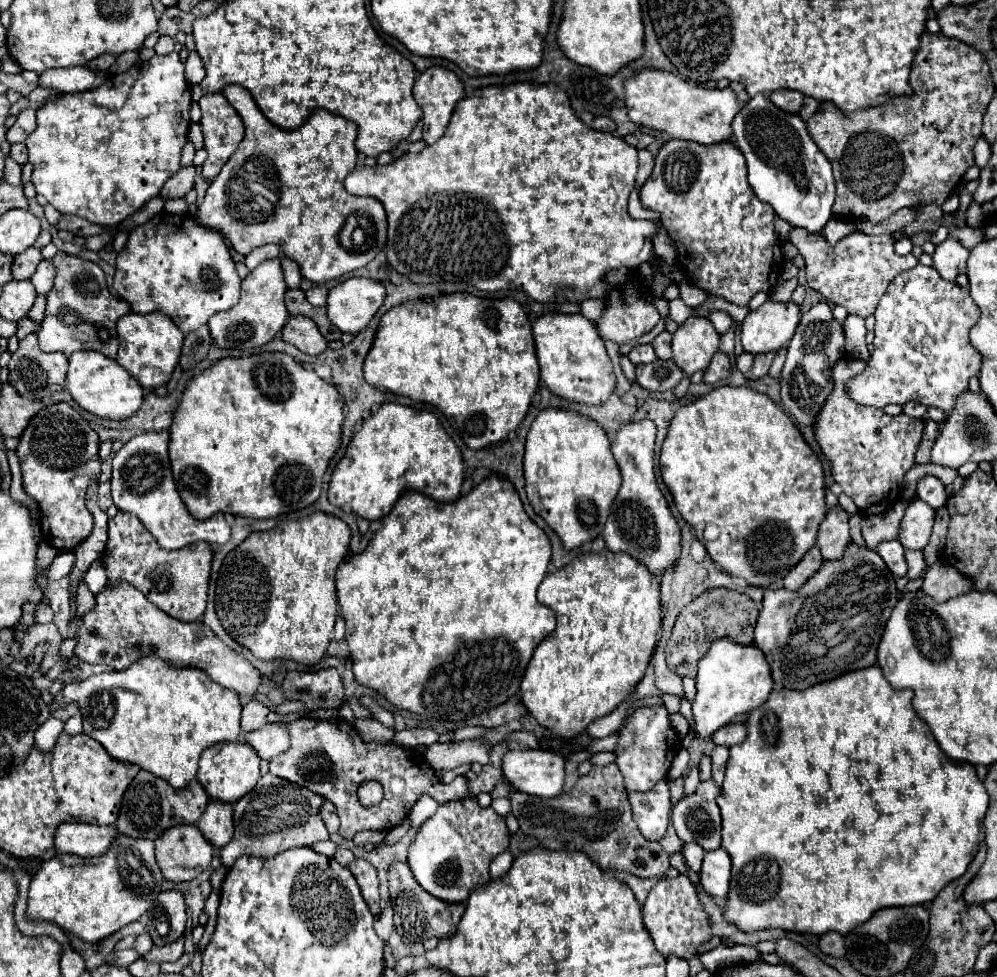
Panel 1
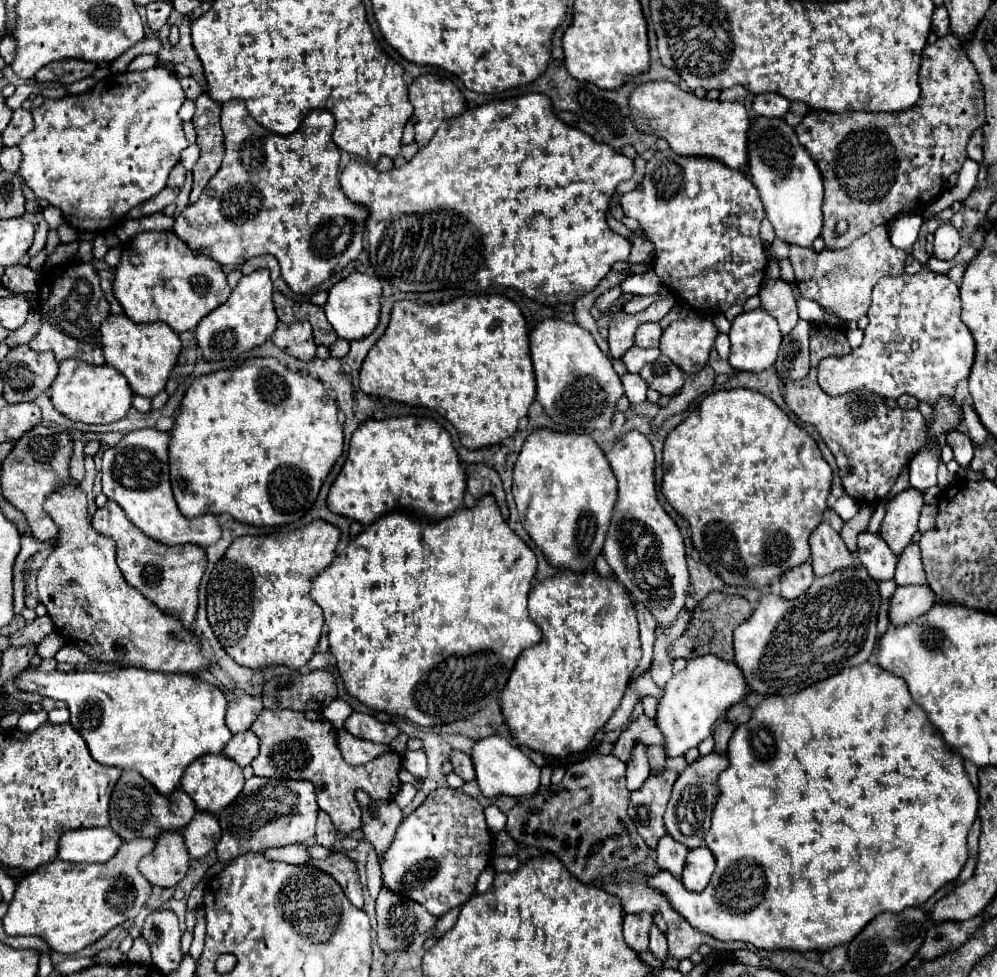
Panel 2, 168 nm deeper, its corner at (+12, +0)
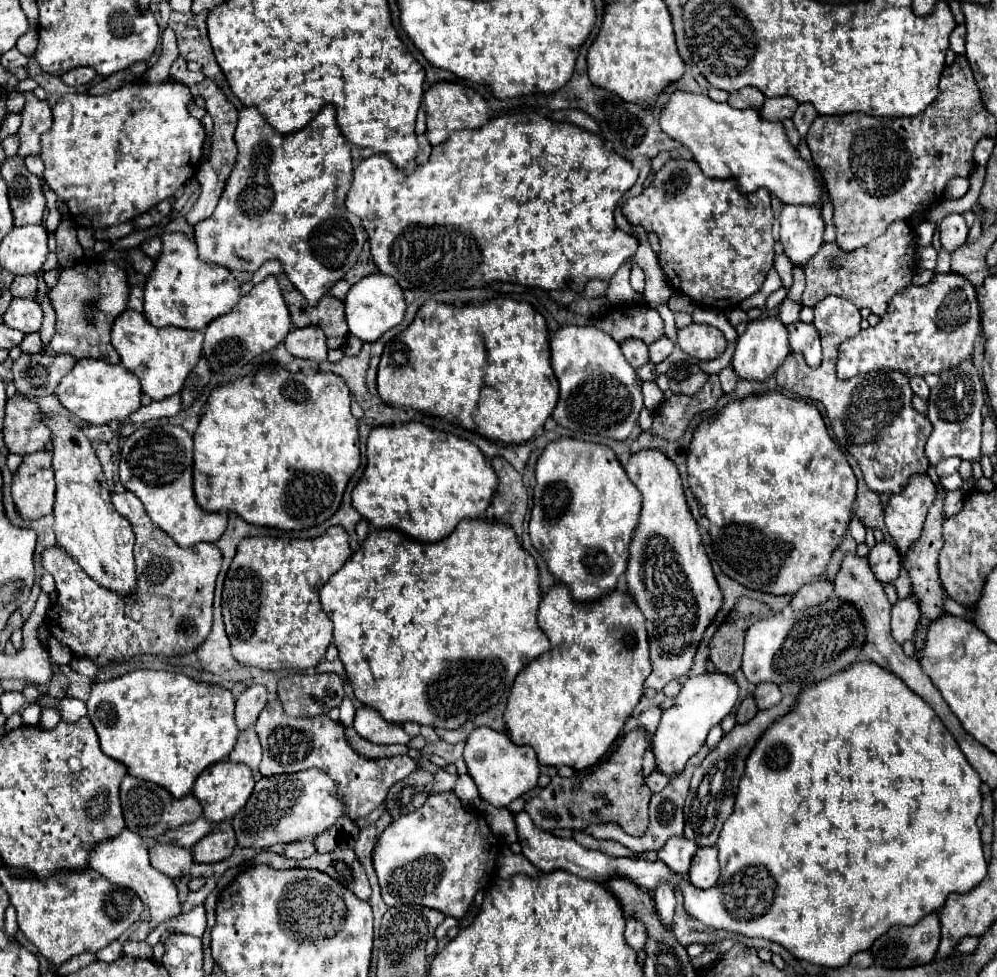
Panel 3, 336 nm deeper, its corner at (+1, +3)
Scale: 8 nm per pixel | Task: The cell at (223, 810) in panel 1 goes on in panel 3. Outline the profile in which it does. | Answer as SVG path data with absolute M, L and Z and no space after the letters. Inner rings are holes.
M222 821L214 825L214 829L194 845L192 855L196 863L216 863L230 857L234 845L236 839L232 825L228 821Z

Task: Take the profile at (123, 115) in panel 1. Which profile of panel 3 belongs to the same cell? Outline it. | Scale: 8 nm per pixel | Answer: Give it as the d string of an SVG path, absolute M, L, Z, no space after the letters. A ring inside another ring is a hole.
M168 79L168 81L162 81L162 83L144 83L144 81L124 83L120 89L112 91L112 93L106 93L106 95L100 95L100 97L94 97L94 95L88 95L88 93L68 93L52 107L52 117L54 117L52 129L48 133L44 133L42 139L40 139L40 145L42 145L40 159L44 161L44 167L46 167L44 169L44 181L68 205L70 217L76 225L80 225L84 229L90 229L90 231L96 231L96 229L106 229L106 227L112 227L112 225L118 225L118 223L132 221L138 215L142 215L144 211L148 211L150 207L154 207L156 203L160 203L162 199L172 197L180 185L188 183L196 175L196 171L200 167L204 127L202 127L200 119L190 115L190 111L188 111L190 101L192 101L190 89L182 83L178 83L178 81Z

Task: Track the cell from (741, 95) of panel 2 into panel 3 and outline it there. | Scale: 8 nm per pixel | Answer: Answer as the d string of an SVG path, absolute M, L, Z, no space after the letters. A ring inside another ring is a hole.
M746 87L746 89L740 89L740 91L732 93L732 95L728 97L728 105L730 105L730 107L736 107L736 109L748 109L748 107L760 109L762 103L764 103L764 99L766 99L766 97L764 97L758 89Z

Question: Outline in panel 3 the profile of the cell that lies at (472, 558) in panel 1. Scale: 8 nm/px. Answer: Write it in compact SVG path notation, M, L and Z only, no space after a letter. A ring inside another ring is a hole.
M462 519L458 527L438 543L418 543L406 537L398 529L380 529L372 531L366 541L360 545L356 553L338 569L328 583L320 589L320 603L324 613L334 623L334 641L338 647L338 657L346 667L348 679L352 683L354 695L364 705L376 709L390 723L406 723L416 721L420 725L430 725L438 729L458 729L464 721L474 715L484 713L494 707L512 687L518 671L526 667L532 659L546 653L550 649L546 633L538 625L538 603L540 603L540 583L538 583L538 563L536 559L522 547L520 539L512 531L510 525L502 521L488 519Z

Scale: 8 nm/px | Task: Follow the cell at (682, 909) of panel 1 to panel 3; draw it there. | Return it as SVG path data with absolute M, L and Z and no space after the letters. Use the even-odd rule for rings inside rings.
M626 919L626 933L624 933L624 937L626 937L626 943L634 949L634 951L640 951L640 949L644 949L644 945L646 945L646 941L648 941L648 929L646 929L646 925L642 923L642 921L638 921L638 919Z

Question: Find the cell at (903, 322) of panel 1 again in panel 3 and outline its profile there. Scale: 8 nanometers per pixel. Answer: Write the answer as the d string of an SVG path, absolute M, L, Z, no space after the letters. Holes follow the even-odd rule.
M936 273L926 285L908 285L904 291L892 297L886 313L882 315L876 327L860 331L858 337L848 339L838 349L838 365L836 377L840 381L848 381L856 375L866 375L874 369L900 371L906 377L926 377L940 375L948 369L958 367L968 361L974 353L974 343L980 333L980 305L976 299L976 291L968 279L958 273Z

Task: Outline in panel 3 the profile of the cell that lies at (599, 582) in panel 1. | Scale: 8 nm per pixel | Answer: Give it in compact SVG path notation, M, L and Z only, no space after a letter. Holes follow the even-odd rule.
M556 583L540 601L538 625L548 635L552 649L530 661L526 669L516 675L504 711L508 735L514 743L530 745L542 765L586 769L600 761L600 757L610 749L642 697L642 683L652 667L646 619L628 593L614 589L592 603L578 603L566 583Z

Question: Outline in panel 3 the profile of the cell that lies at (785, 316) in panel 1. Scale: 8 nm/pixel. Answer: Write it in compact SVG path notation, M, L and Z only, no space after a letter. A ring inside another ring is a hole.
M766 317L766 319L754 319L748 323L746 331L738 337L732 367L738 377L742 379L758 379L764 381L770 375L776 373L776 369L784 363L784 359L790 355L790 341L788 341L788 329L780 323L778 317Z

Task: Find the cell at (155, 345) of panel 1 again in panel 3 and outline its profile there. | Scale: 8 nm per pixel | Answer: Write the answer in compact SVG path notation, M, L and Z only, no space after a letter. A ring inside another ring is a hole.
M126 309L122 315L118 315L118 319L112 325L112 345L120 355L122 365L140 379L142 391L150 395L154 401L162 401L170 395L180 393L184 379L200 359L202 341L204 341L202 331L176 327L158 329L150 325L142 313L136 313L132 309Z

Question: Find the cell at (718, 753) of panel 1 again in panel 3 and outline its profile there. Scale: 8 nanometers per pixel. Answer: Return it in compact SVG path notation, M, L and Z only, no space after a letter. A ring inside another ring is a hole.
M748 695L742 703L740 703L740 707L738 707L738 711L736 711L736 723L748 723L754 715L756 715L756 703L754 703L754 699L752 699L752 695Z

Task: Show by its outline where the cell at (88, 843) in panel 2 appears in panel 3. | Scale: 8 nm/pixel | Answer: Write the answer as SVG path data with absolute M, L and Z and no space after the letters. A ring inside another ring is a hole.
M124 829L120 835L110 837L110 839L102 841L102 843L96 843L90 849L88 863L90 863L90 869L102 873L112 883L134 889L136 895L144 901L144 905L150 909L150 915L152 915L150 925L152 927L180 915L180 901L178 901L178 893L176 893L174 883L166 875L162 875L160 871L156 871L150 865L148 847L146 847L146 843L144 843L144 839L140 835L134 835L134 831Z

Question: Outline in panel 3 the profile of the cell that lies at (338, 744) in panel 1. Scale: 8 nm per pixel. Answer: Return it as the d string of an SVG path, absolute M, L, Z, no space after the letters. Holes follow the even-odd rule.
M278 699L270 701L256 721L256 733L260 735L264 759L260 763L260 773L282 775L282 773L298 773L312 767L328 773L338 785L338 797L344 805L344 815L352 821L368 817L376 807L380 807L386 791L406 779L416 763L410 757L384 757L384 759L366 759L360 757L346 741L342 723L334 723L328 715L316 717L286 717Z

